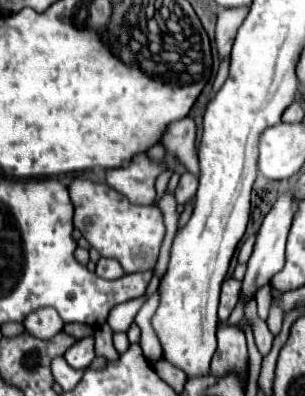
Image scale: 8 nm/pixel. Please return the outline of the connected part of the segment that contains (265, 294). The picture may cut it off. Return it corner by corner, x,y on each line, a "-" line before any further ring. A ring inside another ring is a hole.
265,284
257,294
255,294
257,306
259,306
259,318
265,320
267,318
267,310
269,310
269,300
271,300
271,286

